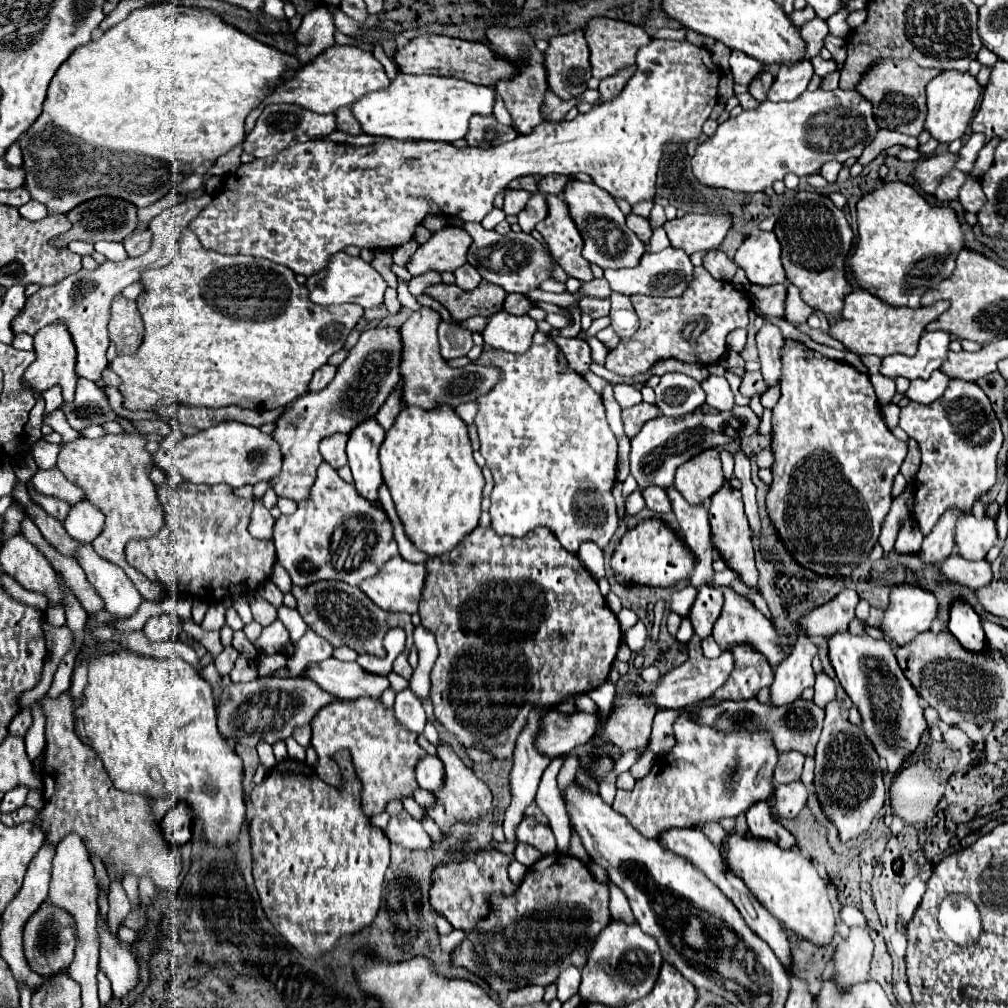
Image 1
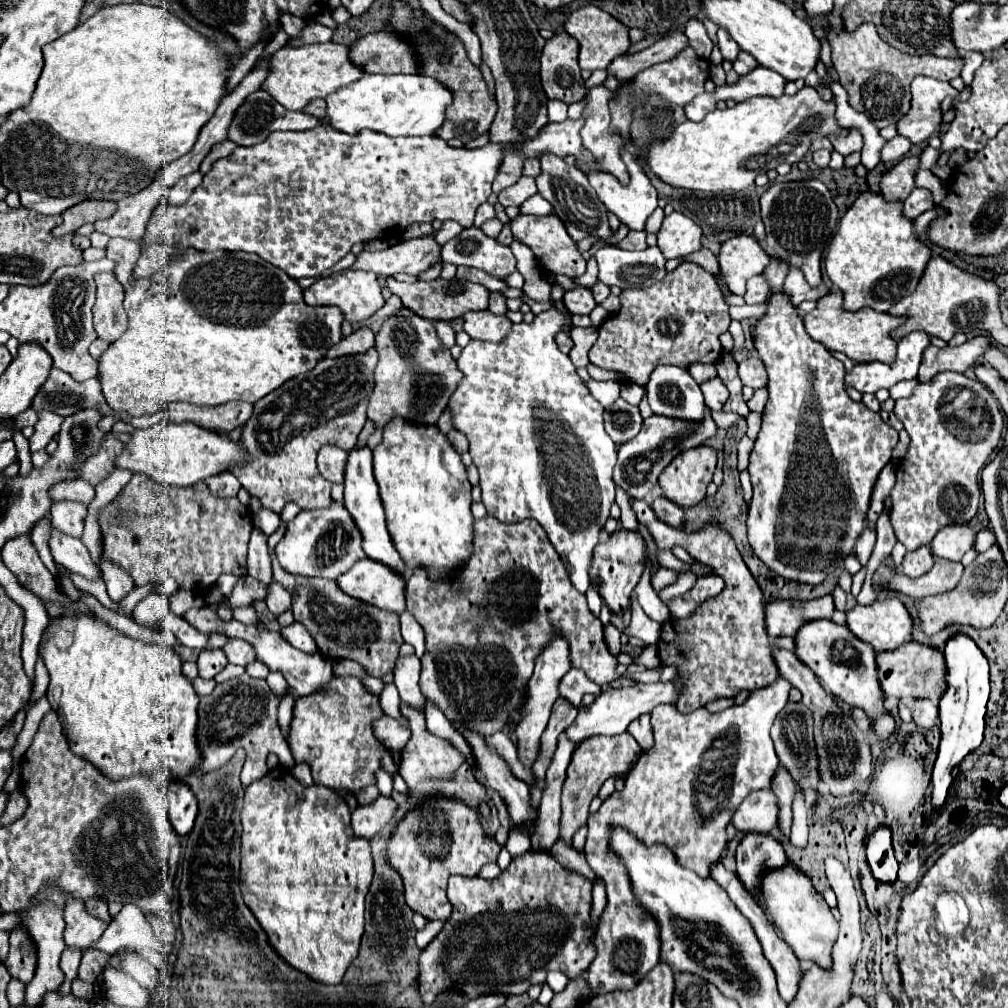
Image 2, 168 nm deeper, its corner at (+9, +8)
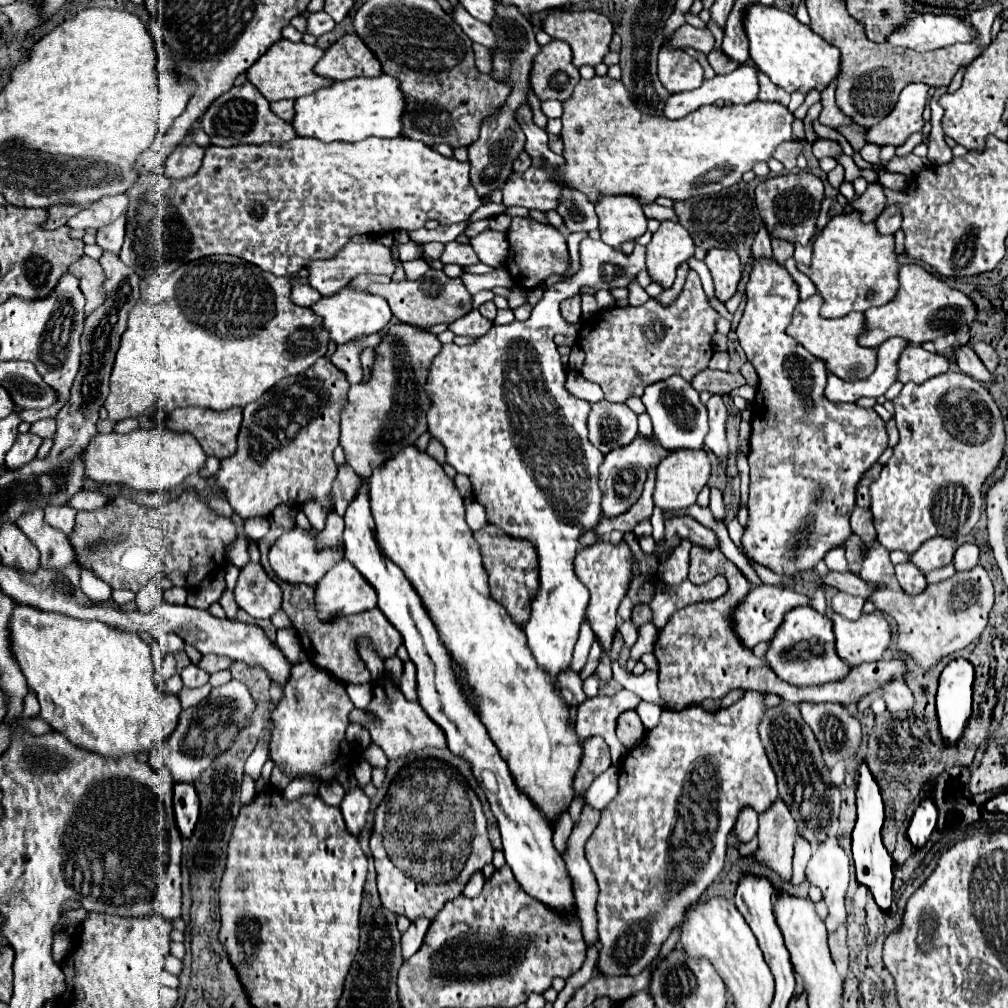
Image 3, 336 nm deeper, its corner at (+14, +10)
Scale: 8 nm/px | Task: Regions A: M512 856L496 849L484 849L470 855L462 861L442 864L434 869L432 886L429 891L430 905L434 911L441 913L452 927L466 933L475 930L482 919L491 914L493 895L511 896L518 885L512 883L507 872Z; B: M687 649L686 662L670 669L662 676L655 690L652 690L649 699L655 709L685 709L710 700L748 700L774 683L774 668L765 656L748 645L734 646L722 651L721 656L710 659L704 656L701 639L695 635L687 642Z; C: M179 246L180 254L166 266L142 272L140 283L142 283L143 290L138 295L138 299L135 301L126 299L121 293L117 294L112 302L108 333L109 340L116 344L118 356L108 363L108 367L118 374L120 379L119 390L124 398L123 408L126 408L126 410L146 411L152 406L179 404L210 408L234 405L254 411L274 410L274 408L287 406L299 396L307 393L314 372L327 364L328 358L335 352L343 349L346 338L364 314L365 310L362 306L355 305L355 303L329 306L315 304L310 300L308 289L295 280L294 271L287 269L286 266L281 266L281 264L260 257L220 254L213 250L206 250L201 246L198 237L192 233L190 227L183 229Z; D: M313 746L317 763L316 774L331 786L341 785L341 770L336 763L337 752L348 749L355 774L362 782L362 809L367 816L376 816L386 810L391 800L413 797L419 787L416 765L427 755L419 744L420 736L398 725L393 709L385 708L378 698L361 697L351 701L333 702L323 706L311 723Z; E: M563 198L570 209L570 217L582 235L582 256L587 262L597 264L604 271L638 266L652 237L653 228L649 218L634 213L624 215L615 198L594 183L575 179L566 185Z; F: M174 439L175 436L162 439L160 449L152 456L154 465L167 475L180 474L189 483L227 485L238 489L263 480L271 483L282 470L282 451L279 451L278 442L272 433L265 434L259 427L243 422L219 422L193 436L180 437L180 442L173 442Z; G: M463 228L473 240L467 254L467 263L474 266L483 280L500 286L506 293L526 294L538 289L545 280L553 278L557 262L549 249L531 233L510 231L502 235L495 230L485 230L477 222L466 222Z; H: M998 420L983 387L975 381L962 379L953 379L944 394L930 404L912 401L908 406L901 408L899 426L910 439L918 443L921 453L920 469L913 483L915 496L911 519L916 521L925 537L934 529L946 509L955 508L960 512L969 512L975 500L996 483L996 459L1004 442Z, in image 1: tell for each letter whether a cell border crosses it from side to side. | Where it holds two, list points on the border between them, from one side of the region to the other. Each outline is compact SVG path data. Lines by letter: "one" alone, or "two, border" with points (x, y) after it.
A: one
B: two, border (731, 649), (730, 651), (734, 658), (733, 670), (726, 681), (712, 695), (712, 699)
C: two, border (135, 300), (144, 326), (143, 337), (136, 352), (118, 355)
D: one
E: two, border (625, 215), (625, 224), (647, 244)
F: one
G: one
H: one

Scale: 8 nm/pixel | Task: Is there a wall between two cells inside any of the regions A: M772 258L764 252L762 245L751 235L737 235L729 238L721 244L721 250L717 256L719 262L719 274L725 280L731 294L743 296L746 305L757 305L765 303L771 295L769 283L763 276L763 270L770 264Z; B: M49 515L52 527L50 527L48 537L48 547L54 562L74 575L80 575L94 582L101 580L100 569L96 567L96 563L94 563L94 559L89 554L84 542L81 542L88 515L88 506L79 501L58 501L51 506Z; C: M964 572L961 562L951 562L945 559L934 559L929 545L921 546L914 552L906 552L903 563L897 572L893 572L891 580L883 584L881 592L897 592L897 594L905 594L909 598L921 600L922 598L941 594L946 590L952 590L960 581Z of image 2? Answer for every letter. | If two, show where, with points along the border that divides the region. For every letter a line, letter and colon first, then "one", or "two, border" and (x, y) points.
A: two, border (762, 273), (757, 273), (745, 284), (744, 295)
B: two, border (52, 527), (54, 526), (63, 533), (80, 539)
C: two, border (934, 559), (930, 568), (919, 577), (908, 577), (898, 571)

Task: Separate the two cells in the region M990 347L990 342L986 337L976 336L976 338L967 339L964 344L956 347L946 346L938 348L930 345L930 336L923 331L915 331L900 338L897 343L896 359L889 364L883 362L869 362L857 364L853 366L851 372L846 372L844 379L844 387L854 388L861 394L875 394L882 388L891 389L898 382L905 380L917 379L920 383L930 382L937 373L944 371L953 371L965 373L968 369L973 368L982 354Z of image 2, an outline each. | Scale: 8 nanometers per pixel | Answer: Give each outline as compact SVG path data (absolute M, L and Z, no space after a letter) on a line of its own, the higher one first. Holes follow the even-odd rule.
M923 331L911 332L898 341L893 362L855 363L853 370L846 372L843 386L854 388L863 395L875 394L882 388L891 389L898 382L916 379L927 346L930 346L929 335Z
M982 336L967 339L964 344L956 347L927 346L921 356L916 379L920 383L926 383L930 382L935 374L944 371L965 373L981 360L982 354L988 347L990 342Z

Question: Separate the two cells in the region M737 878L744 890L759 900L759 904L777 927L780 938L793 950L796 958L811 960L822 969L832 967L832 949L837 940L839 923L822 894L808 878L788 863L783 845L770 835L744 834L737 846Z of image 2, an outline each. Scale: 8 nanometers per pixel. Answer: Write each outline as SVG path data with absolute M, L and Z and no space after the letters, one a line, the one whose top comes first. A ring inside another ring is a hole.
M744 834L737 846L737 878L744 890L755 898L760 894L761 880L771 870L780 870L788 863L783 845L770 835Z
M787 863L780 870L764 874L757 900L796 958L800 961L811 960L827 970L832 967L832 949L838 937L839 923L821 895L815 890L811 878Z

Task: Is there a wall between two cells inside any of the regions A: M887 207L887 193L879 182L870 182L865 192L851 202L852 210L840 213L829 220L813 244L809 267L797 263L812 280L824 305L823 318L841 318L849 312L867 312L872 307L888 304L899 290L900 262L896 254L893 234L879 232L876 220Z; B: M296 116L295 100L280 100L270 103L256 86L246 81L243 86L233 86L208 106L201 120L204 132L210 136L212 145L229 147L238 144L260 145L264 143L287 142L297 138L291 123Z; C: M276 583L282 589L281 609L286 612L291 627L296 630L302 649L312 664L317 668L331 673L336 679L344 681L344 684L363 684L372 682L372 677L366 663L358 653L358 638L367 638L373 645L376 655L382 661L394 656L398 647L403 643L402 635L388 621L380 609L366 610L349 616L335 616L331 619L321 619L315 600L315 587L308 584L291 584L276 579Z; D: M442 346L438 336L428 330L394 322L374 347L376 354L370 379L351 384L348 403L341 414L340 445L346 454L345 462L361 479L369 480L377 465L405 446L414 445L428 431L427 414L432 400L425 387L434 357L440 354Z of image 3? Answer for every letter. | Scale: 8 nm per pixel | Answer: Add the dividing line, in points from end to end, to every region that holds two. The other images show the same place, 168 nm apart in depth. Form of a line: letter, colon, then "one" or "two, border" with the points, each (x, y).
A: two, border (852, 209), (855, 209), (865, 222), (875, 221)
B: two, border (271, 103), (270, 108), (277, 115), (290, 122)
C: one
D: one

